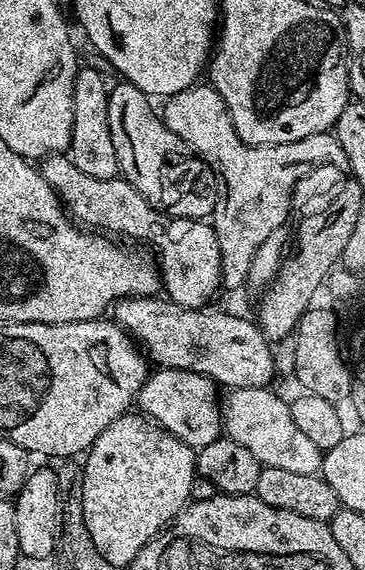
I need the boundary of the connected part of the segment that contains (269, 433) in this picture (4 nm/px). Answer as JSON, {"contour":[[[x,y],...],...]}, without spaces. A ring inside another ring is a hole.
{"contour":[[[237,387],[227,392],[228,400],[225,398],[222,403],[222,431],[225,436],[238,445],[246,445],[254,457],[258,457],[260,464],[274,469],[286,469],[293,473],[317,474],[322,467],[322,453],[298,425],[294,425],[291,406],[282,401],[272,389],[268,387]]]}

